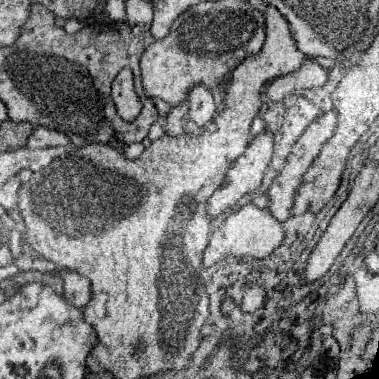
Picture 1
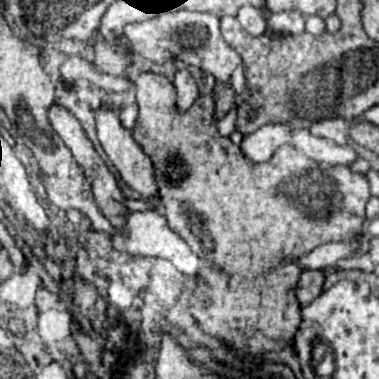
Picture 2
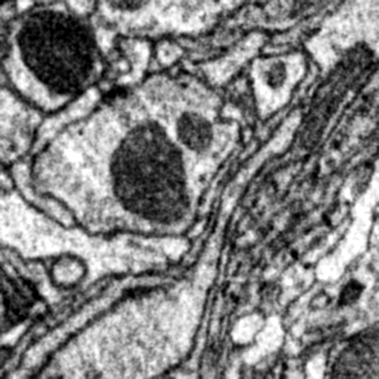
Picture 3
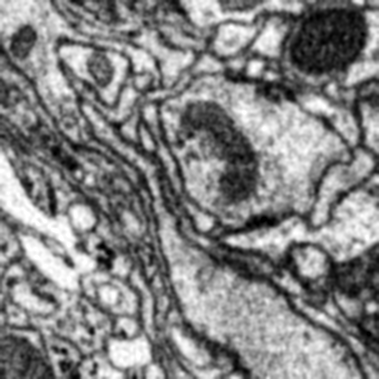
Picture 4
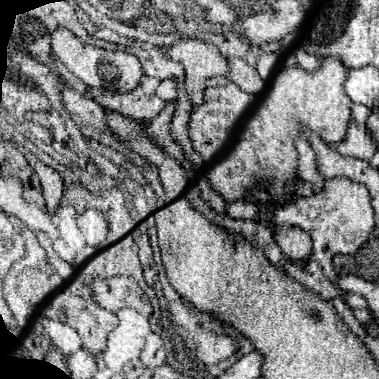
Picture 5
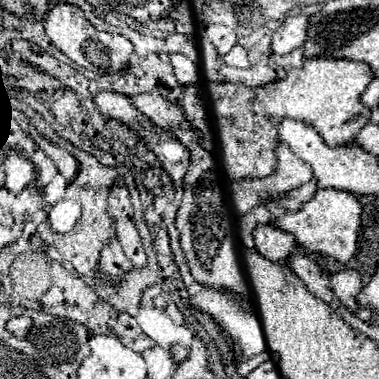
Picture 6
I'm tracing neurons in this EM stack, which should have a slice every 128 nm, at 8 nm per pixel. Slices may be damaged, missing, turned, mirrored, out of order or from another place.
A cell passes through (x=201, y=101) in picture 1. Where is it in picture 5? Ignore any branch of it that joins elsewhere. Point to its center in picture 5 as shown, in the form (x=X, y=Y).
(x=261, y=27)

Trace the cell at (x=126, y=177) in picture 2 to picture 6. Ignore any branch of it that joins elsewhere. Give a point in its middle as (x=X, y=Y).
(x=103, y=53)

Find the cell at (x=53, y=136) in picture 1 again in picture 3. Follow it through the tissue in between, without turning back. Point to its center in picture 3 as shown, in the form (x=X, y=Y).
(x=50, y=56)

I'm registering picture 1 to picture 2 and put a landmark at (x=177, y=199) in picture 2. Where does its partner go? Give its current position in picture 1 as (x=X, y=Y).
(x=201, y=199)

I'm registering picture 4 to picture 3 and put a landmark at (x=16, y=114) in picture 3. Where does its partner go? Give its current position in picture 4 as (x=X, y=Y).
(x=362, y=114)

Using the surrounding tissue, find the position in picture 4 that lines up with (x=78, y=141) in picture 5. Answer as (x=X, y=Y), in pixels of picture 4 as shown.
(x=70, y=135)

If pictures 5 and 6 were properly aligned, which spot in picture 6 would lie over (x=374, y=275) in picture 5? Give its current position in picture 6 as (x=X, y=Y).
(x=366, y=283)

